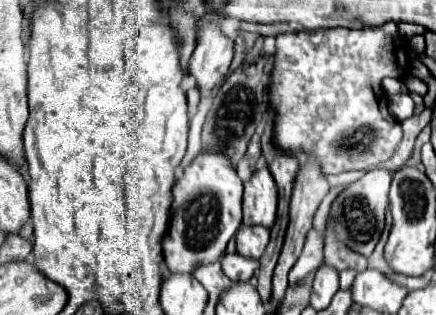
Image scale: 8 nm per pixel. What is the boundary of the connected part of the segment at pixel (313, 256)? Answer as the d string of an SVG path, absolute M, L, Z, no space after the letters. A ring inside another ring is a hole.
M312 228L310 236L306 238L302 256L298 258L288 274L289 284L297 284L306 276L306 272L312 272L322 264L322 258L324 258L322 250L324 250L324 234Z

